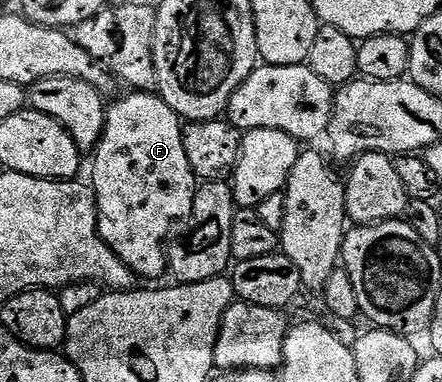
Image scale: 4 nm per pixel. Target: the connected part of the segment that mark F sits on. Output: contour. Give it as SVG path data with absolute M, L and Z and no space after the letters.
M135 90L126 94L130 95L107 106L106 127L92 155L92 190L94 200L98 203L98 232L106 245L134 270L135 276L158 279L168 271L170 230L181 219L190 219L194 208L194 194L198 192L199 184L192 165L188 165L188 153L184 153L183 120L157 93Z

